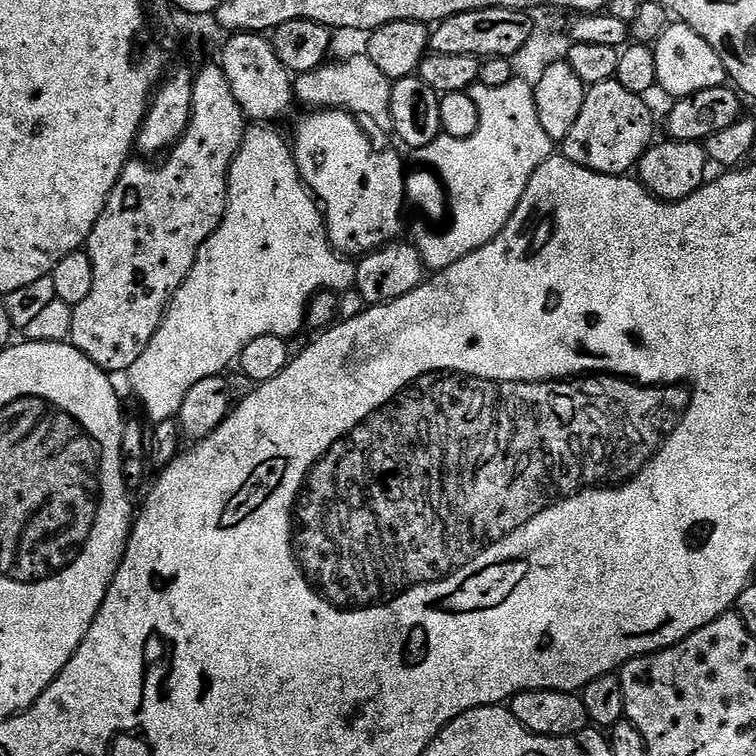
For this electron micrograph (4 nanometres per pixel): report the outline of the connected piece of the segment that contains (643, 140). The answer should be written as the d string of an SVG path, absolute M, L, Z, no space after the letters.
M615 78L591 85L574 126L562 141L562 155L570 162L592 172L601 172L604 176L631 173L654 140L648 102L645 97L630 94L630 90L626 90Z

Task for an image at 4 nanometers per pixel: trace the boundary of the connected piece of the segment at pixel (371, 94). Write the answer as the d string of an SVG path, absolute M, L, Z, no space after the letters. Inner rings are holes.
M366 54L348 56L337 64L325 62L312 72L302 72L294 80L294 96L312 110L343 110L357 118L369 116L372 120L384 120L390 110L392 81L370 62Z

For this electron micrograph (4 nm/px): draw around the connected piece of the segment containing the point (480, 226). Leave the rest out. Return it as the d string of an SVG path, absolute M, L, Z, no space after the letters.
M513 78L506 86L472 85L470 94L478 106L478 130L470 138L455 140L441 134L430 146L424 148L424 155L448 180L452 188L452 204L456 204L456 224L452 232L444 236L432 236L418 230L415 246L422 254L425 269L433 273L454 266L466 254L474 254L486 246L510 222L530 178L553 155L554 142L538 122L533 87Z

